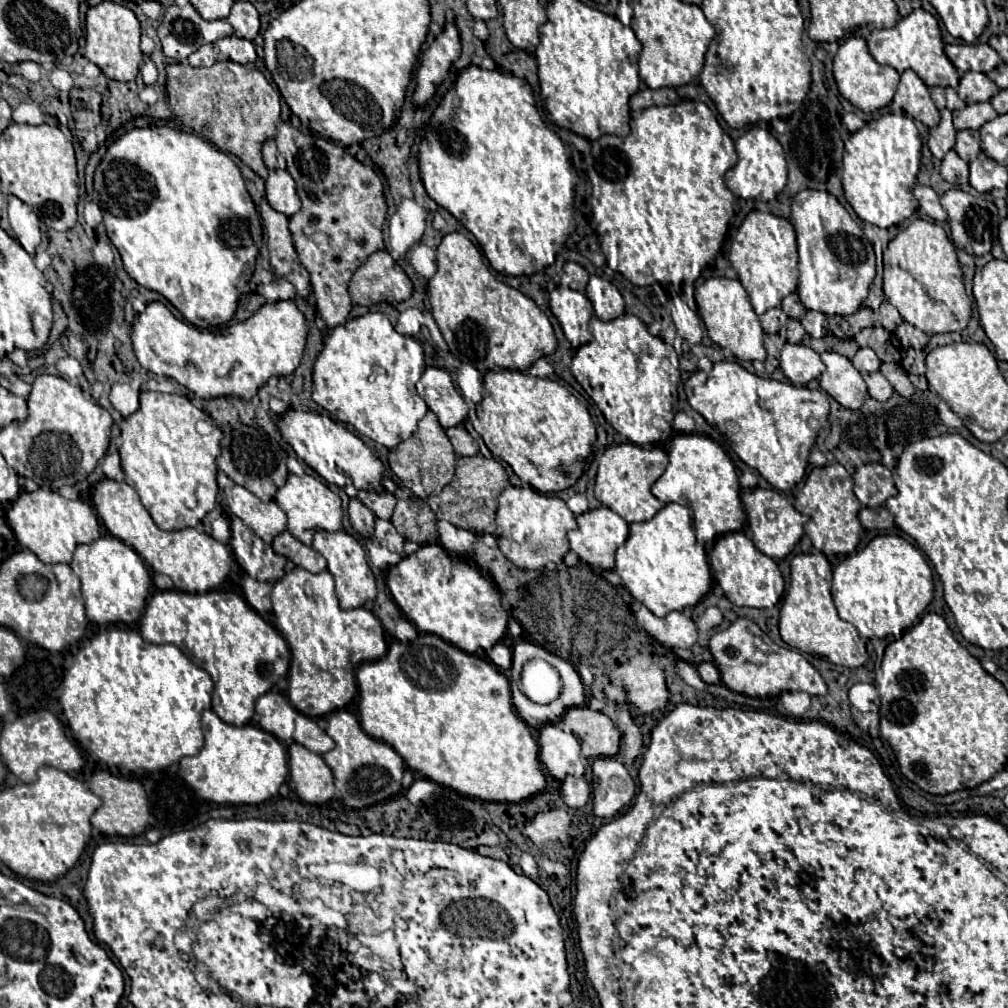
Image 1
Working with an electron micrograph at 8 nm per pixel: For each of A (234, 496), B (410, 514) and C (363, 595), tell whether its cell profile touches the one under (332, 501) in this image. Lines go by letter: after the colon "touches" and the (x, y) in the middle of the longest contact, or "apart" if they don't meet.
A: touches (283, 512)
B: apart
C: touches (325, 530)

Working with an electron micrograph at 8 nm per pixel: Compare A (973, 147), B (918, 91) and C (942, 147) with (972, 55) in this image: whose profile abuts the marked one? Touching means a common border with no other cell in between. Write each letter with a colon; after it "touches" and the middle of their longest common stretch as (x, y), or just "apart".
A: apart
B: apart
C: apart

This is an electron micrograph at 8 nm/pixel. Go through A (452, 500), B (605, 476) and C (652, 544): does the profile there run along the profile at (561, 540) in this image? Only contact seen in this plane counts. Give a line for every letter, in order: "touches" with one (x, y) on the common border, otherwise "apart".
A: touches (496, 510)
B: apart
C: apart

